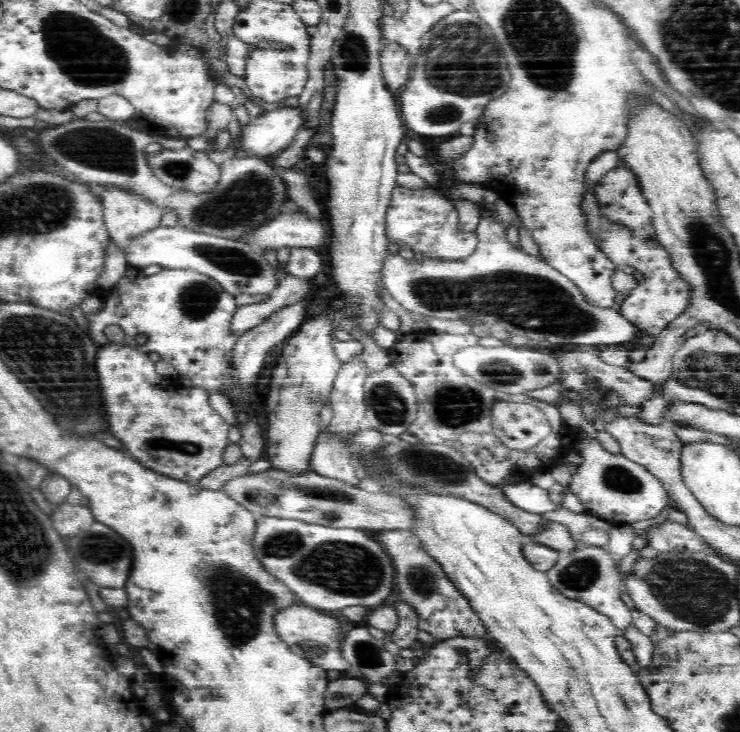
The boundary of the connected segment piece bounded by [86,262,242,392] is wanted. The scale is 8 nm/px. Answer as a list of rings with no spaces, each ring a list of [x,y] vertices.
[[[128,262],[124,276],[113,287],[102,291],[100,299],[102,300],[100,308],[94,314],[86,316],[89,326],[87,330],[94,343],[99,346],[111,345],[104,328],[110,324],[118,324],[126,333],[122,344],[144,354],[151,352],[160,354],[162,361],[172,363],[183,376],[206,390],[213,392],[218,382],[222,382],[226,362],[242,333],[235,334],[230,330],[230,318],[237,310],[236,295],[222,288],[222,285],[216,282],[216,278],[208,277],[195,268],[165,268],[160,273],[146,275],[142,266]]]

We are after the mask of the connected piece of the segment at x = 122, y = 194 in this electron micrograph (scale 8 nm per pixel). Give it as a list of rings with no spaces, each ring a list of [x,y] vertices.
[[[121,184],[98,185],[102,186],[98,198],[108,234],[121,248],[128,244],[130,236],[154,228],[160,222],[163,206],[149,196]]]

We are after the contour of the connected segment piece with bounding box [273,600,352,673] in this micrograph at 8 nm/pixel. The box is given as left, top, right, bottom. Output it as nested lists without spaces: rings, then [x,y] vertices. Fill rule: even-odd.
[[[298,600],[292,602],[290,606],[286,604],[286,606],[278,608],[276,614],[274,614],[273,621],[277,633],[298,656],[312,660],[314,664],[326,670],[332,669],[344,673],[345,670],[352,669],[351,664],[341,653],[344,634],[340,633],[342,632],[342,626],[336,618],[323,614],[322,610],[314,606],[308,606]]]

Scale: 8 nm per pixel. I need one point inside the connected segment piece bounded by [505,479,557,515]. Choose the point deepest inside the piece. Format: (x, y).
(535, 499)

